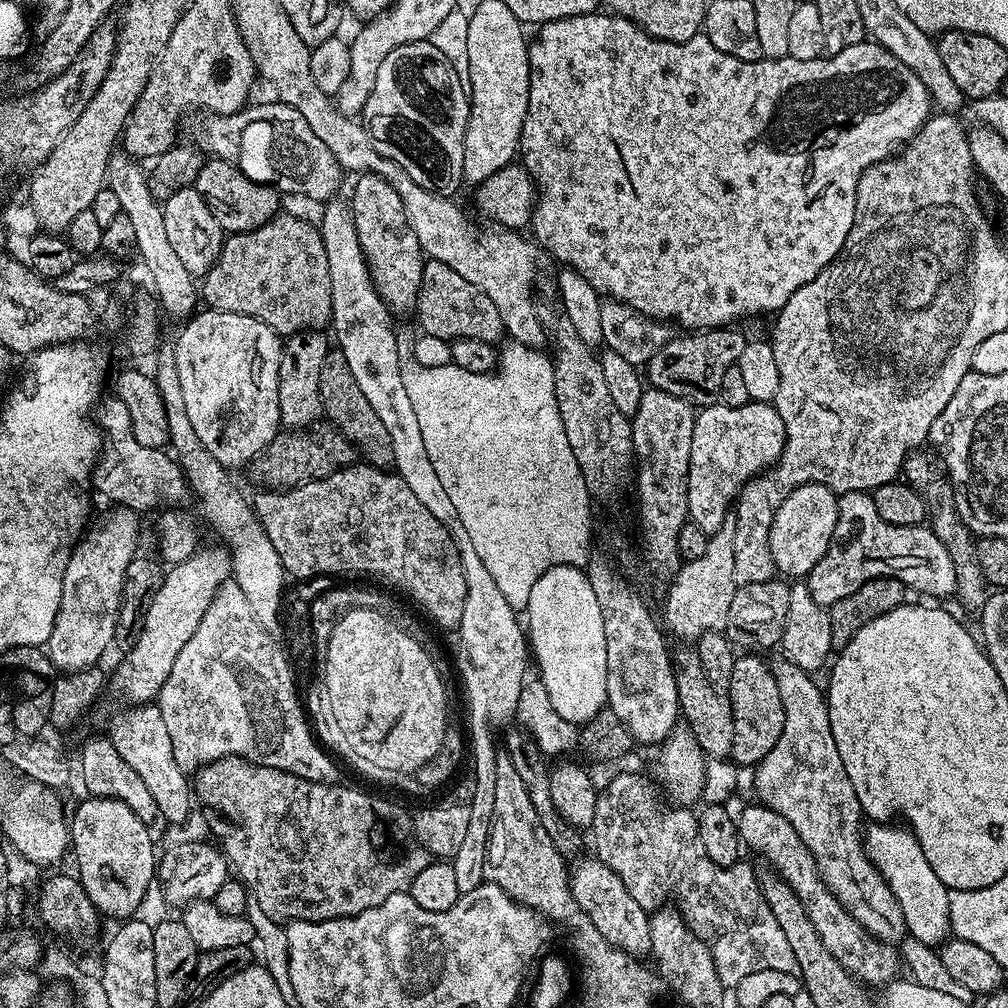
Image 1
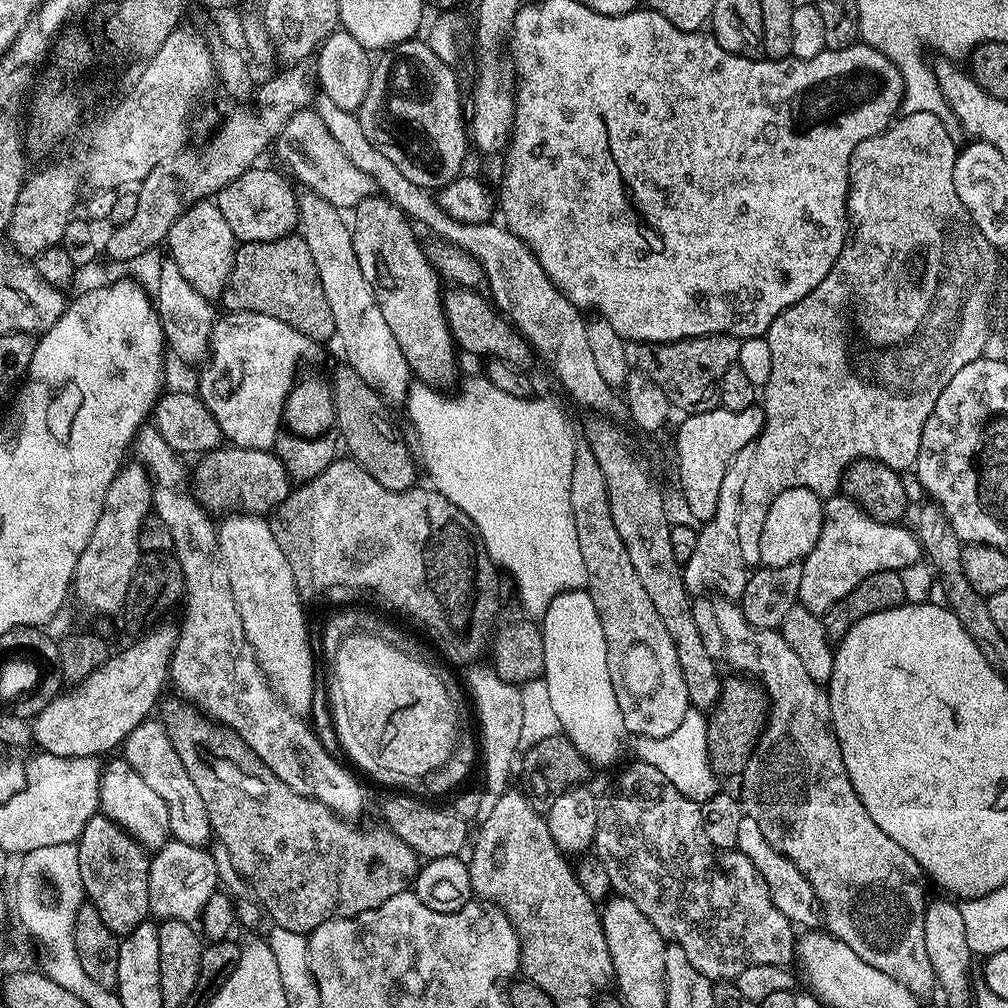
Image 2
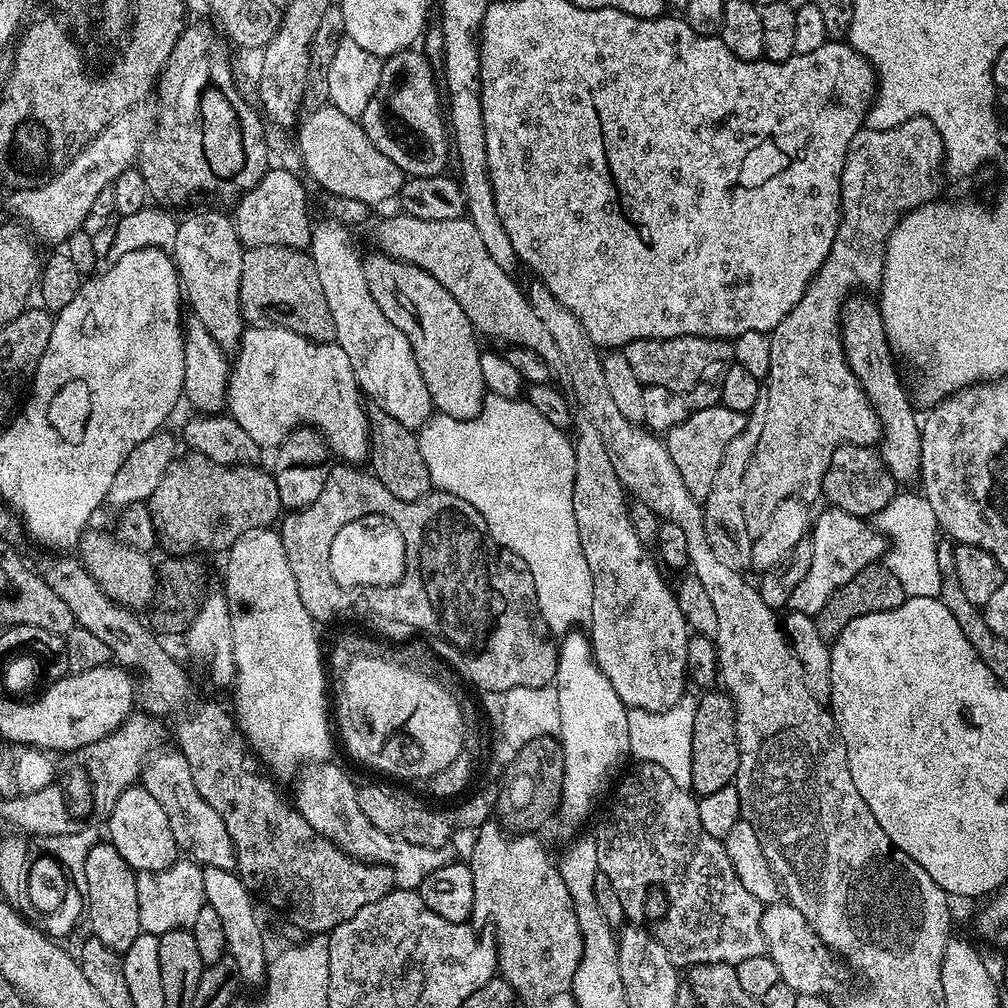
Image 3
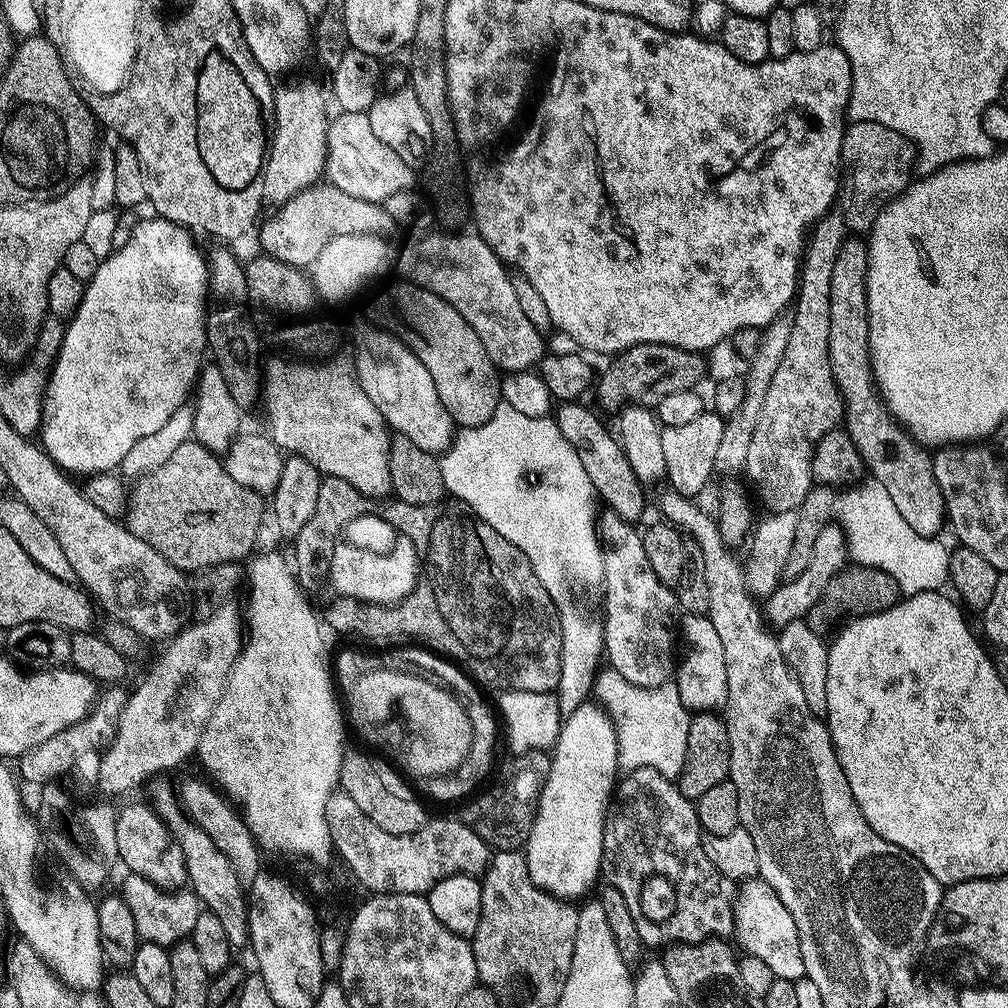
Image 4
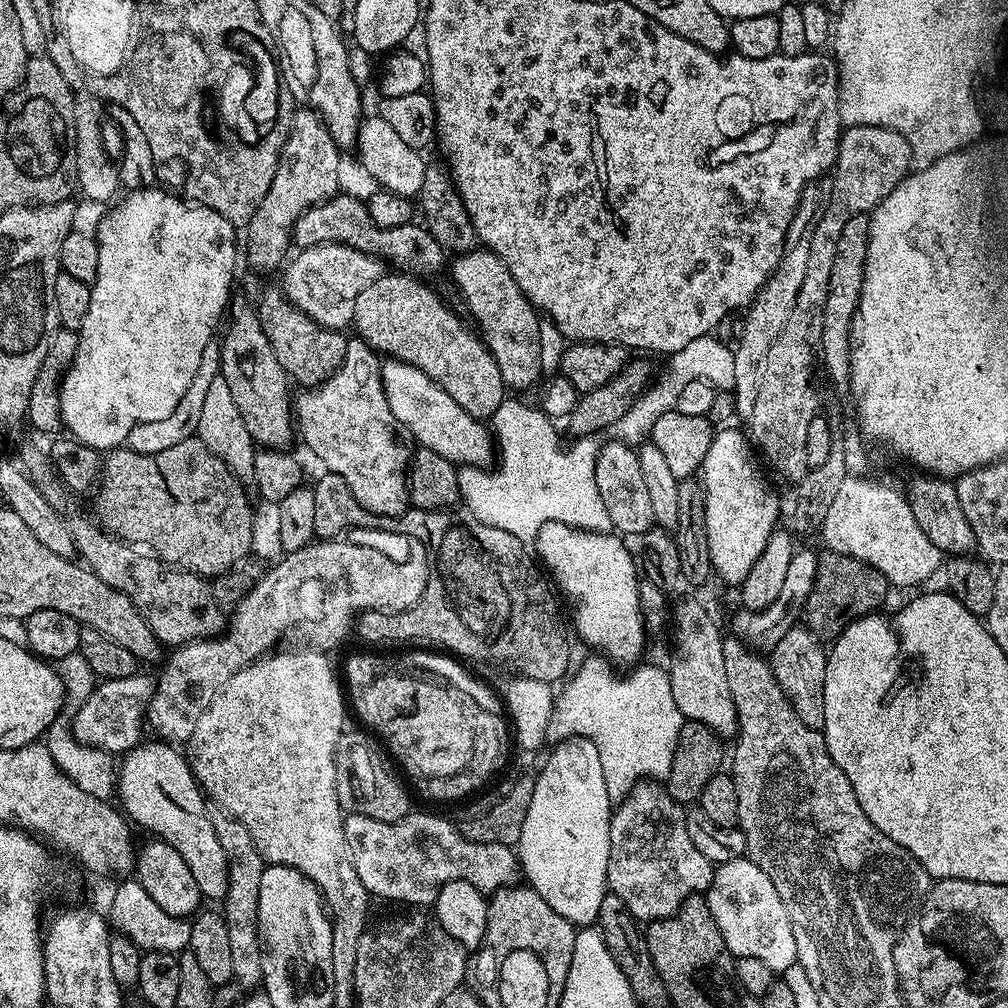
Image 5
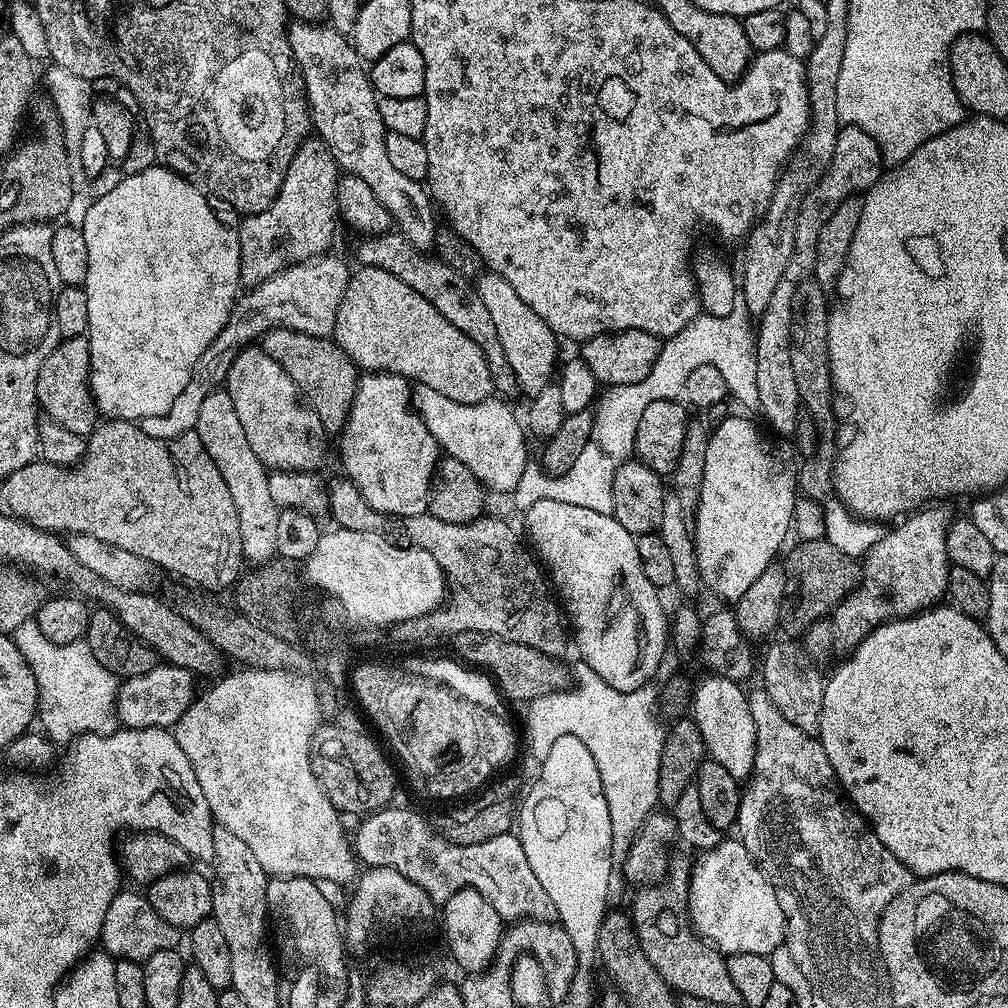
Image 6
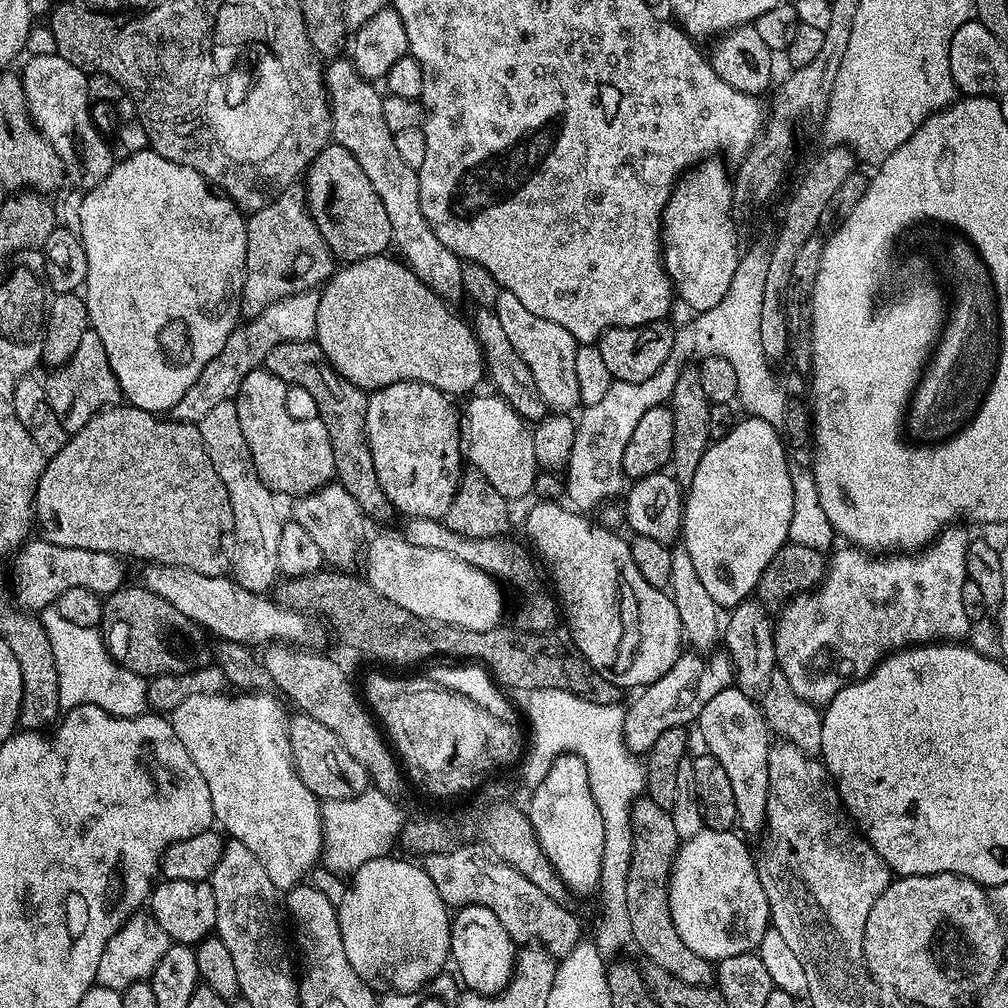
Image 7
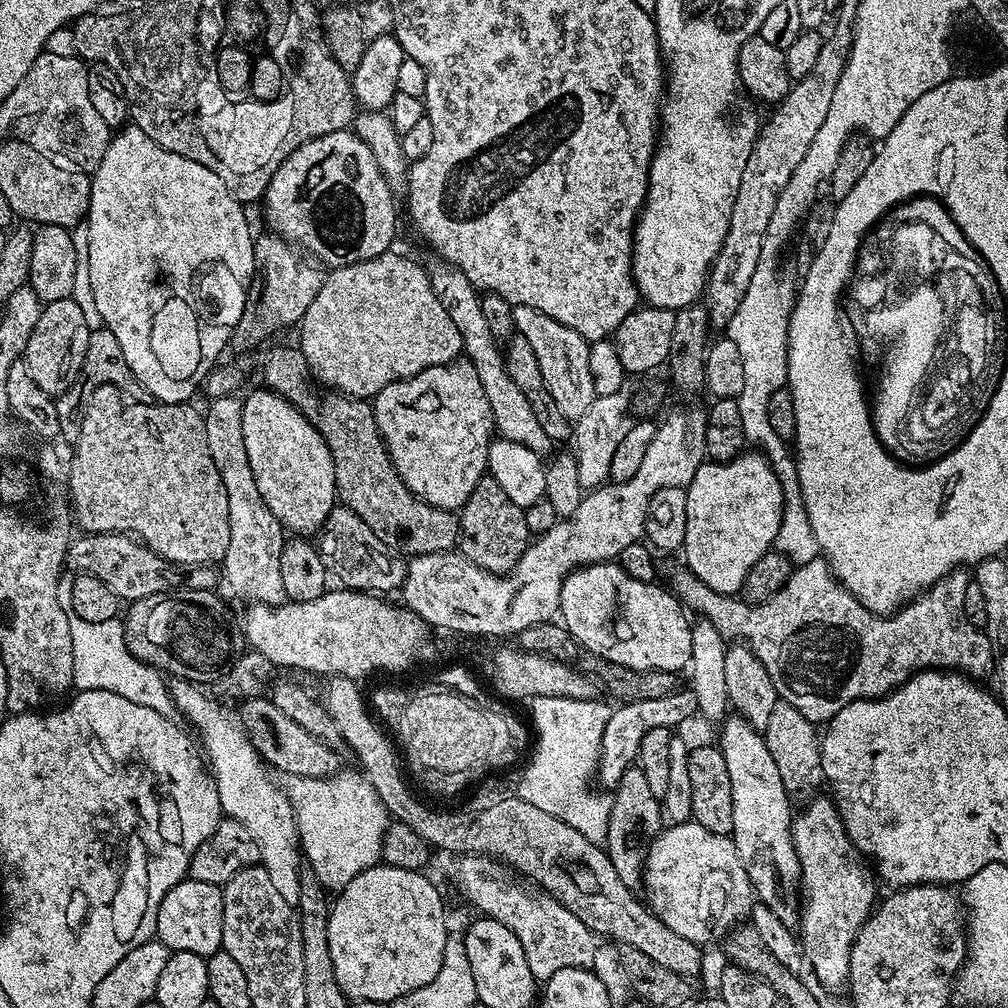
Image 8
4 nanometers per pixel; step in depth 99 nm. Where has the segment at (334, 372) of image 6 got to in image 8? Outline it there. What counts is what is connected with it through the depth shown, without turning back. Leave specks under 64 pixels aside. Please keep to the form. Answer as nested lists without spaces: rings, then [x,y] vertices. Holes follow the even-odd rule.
[[[299,346],[276,348],[265,358],[262,384],[292,404],[316,427],[318,434],[322,434],[326,446],[330,446],[330,458],[334,458],[339,503],[354,510],[385,548],[401,557],[411,558],[450,552],[457,547],[459,519],[451,512],[418,499],[400,481],[376,425],[373,405],[367,399],[346,396],[317,383]]]

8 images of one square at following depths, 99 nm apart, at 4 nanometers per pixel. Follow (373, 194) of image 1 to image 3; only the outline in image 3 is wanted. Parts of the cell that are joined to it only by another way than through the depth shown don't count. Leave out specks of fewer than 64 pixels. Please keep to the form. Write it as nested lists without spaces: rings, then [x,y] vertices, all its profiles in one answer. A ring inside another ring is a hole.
[[[376,254],[373,260],[364,260],[364,273],[377,289],[396,288],[396,292],[388,292],[382,296],[384,313],[412,343],[416,360],[424,369],[426,390],[430,390],[432,395],[433,409],[442,416],[473,420],[482,410],[486,395],[479,362],[482,345],[479,344],[481,341],[478,333],[472,327],[470,318],[466,318],[462,306],[458,306],[458,302],[450,298],[450,290],[446,290],[446,286],[442,286],[438,278],[430,278],[430,274],[410,262]],[[415,288],[424,288],[428,295],[428,309],[419,308],[407,296],[407,292],[412,292]]]

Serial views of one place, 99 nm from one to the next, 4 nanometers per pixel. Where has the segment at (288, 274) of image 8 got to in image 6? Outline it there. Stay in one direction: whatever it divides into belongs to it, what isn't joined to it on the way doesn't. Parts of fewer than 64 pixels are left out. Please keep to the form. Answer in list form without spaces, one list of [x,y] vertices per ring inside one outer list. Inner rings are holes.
[[[319,138],[302,141],[294,158],[290,162],[285,180],[278,190],[274,202],[261,212],[253,212],[239,221],[240,230],[240,283],[244,286],[255,286],[266,282],[274,274],[292,264],[300,264],[304,260],[312,260],[315,256],[325,255],[332,244],[332,235],[338,225],[338,209],[336,207],[336,186],[342,179],[341,169],[330,150]]]

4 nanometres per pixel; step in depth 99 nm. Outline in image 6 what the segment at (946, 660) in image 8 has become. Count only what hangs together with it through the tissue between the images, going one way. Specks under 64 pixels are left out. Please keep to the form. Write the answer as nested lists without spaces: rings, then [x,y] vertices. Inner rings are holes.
[[[924,506],[913,511],[863,555],[858,587],[829,616],[814,622],[803,633],[802,647],[809,661],[820,666],[827,660],[839,662],[885,620],[917,616],[928,608],[937,607],[945,599],[950,567],[946,538],[954,513],[948,508],[936,507],[940,506]]]

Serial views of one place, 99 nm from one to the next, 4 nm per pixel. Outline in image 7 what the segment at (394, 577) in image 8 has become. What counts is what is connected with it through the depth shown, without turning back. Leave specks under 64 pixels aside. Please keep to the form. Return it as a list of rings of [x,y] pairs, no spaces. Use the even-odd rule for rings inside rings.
[[[329,482],[310,494],[295,497],[291,504],[291,519],[309,532],[310,539],[316,543],[318,550],[322,550],[325,561],[336,570],[351,569],[356,555],[359,552],[361,555],[362,545],[366,540],[366,535],[364,536],[366,517],[360,511],[358,502],[352,500],[352,495],[339,482]]]

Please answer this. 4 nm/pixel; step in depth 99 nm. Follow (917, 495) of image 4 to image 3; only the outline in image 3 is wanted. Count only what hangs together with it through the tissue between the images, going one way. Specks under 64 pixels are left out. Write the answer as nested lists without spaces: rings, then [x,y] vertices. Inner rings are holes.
[[[853,294],[840,307],[840,341],[844,347],[844,357],[876,411],[876,421],[880,423],[878,451],[885,466],[897,482],[916,482],[920,478],[921,421],[918,416],[916,420],[916,412],[908,402],[908,396],[904,393],[900,376],[892,362],[893,353],[890,351],[879,303],[870,304],[864,296],[867,295]]]

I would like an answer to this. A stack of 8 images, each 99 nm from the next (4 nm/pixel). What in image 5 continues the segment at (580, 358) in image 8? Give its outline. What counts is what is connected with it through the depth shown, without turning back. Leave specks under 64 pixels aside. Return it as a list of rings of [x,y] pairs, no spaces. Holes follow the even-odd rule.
[[[480,246],[470,252],[457,255],[452,264],[452,280],[464,299],[470,315],[476,319],[475,327],[488,348],[488,353],[498,362],[505,385],[512,388],[528,388],[541,379],[539,364],[538,326],[541,317],[532,307],[510,270],[487,248]]]

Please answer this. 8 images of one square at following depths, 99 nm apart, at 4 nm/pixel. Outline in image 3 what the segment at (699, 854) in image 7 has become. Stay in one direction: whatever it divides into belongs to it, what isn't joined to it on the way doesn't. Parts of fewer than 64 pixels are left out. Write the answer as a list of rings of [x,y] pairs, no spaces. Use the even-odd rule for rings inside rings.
[[[787,902],[769,904],[762,914],[762,934],[764,935],[764,947],[766,954],[778,966],[780,979],[786,982],[786,986],[793,988],[797,994],[815,996],[827,993],[832,984],[832,975],[836,968],[832,965],[833,953],[816,937],[816,932],[794,905]]]

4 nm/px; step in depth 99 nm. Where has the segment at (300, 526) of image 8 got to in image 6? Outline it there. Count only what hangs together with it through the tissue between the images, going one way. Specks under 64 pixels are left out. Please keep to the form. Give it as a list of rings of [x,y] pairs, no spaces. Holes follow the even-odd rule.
[[[246,347],[240,351],[238,358],[234,358],[228,371],[226,391],[230,394],[230,402],[234,402],[234,411],[242,421],[242,431],[250,441],[250,450],[258,454],[265,468],[277,472],[310,472],[319,469],[326,439],[322,422],[314,409],[308,407],[296,391],[296,384],[290,374],[286,374],[286,370],[282,370],[282,366],[278,366],[278,362],[274,362],[274,358],[270,358],[270,354],[266,354],[263,347]]]

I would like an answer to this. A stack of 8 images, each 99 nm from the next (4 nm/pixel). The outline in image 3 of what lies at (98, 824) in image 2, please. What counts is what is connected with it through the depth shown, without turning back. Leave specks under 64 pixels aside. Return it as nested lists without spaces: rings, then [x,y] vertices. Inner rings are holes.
[[[97,842],[86,856],[86,924],[92,927],[91,935],[110,950],[123,954],[130,950],[134,938],[140,936],[138,922],[138,882],[136,871],[107,842]]]

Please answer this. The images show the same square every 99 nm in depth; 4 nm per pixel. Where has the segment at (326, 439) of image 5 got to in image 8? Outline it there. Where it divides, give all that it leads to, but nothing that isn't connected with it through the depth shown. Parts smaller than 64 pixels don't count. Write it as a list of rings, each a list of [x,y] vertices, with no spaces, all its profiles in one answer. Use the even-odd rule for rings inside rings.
[[[457,358],[451,364],[439,364],[433,368],[427,368],[412,376],[408,380],[399,380],[390,386],[386,386],[381,392],[377,392],[374,397],[374,411],[376,413],[376,425],[380,431],[380,436],[384,439],[384,447],[388,450],[388,457],[392,460],[392,466],[395,468],[400,481],[404,483],[420,500],[425,500],[430,506],[441,508],[447,512],[455,513],[464,507],[470,494],[477,482],[482,479],[482,472],[476,468],[468,468],[476,459],[485,455],[486,449],[494,436],[494,423],[492,420],[492,407],[490,398],[486,398],[486,390],[482,388],[482,378],[478,378],[478,370],[467,358]]]

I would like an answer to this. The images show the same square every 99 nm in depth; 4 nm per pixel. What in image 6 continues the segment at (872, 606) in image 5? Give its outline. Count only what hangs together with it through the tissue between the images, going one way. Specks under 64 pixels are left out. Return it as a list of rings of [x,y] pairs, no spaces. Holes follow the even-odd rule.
[[[826,539],[800,540],[790,548],[787,549],[788,557],[786,552],[782,560],[784,600],[780,604],[779,627],[785,628],[789,637],[796,638],[807,632],[814,622],[829,616],[858,587],[862,568],[855,559],[832,546]]]

